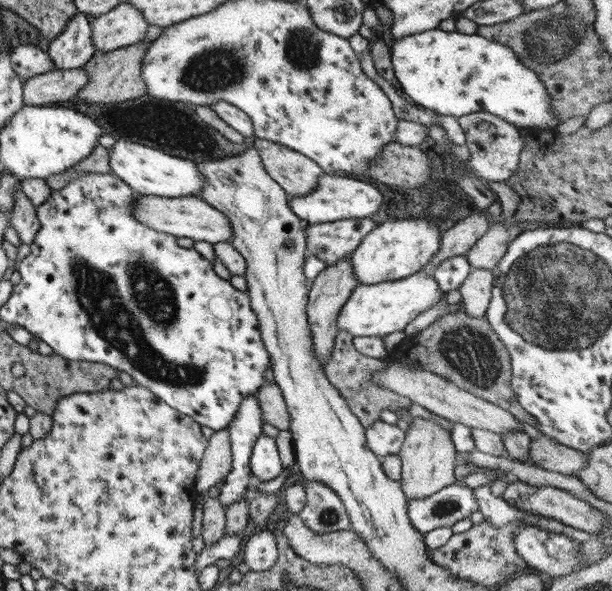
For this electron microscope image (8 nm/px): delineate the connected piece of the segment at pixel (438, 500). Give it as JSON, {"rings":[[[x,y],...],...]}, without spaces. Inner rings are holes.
{"rings":[[[456,483],[444,487],[441,491],[423,499],[408,500],[407,513],[411,525],[419,532],[427,533],[438,527],[451,527],[456,521],[469,518],[471,513],[479,510],[470,487]]]}

